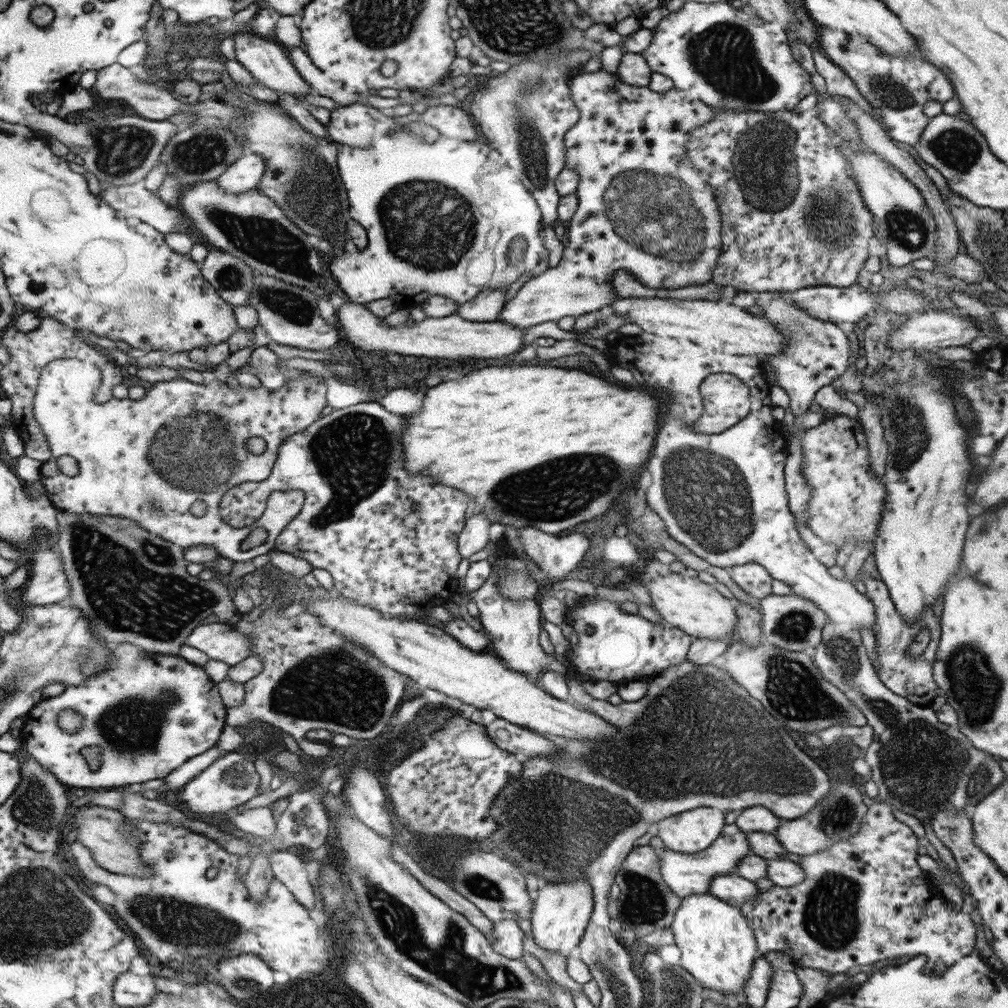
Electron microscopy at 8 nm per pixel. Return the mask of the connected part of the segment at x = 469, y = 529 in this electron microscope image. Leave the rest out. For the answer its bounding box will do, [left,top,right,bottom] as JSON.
[456,511,490,559]

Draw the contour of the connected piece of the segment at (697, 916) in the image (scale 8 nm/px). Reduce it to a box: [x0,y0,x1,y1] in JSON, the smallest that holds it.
[670,892,758,998]

